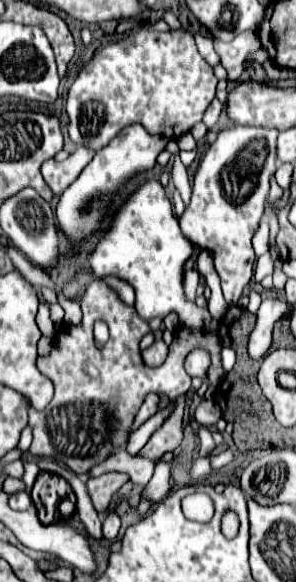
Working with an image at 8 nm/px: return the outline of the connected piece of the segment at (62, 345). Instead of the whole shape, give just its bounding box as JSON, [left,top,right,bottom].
[30,279,224,475]

